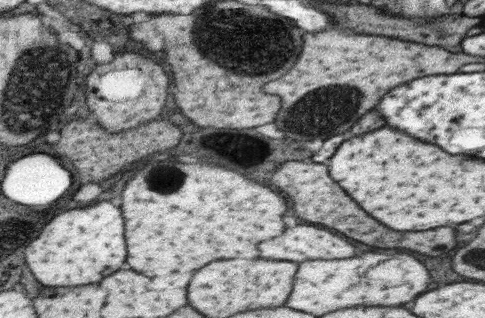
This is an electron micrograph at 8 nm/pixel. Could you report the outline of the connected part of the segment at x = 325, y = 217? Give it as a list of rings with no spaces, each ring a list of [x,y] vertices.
[[[284,162],[270,180],[272,186],[278,186],[282,192],[288,194],[292,208],[302,220],[308,220],[312,224],[324,224],[330,228],[336,228],[338,232],[346,234],[348,238],[354,238],[362,244],[376,246],[376,248],[406,248],[420,254],[426,254],[428,248],[440,248],[440,246],[454,246],[454,230],[448,226],[426,230],[426,232],[394,232],[386,226],[382,226],[378,220],[370,218],[366,212],[362,212],[356,202],[344,194],[344,190],[330,178],[328,168],[324,164],[304,164],[304,162]]]

